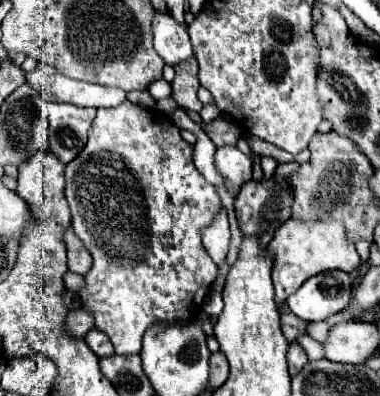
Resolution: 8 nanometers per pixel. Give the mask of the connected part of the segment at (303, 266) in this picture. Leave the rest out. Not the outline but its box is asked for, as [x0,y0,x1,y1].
[268,219,360,303]

